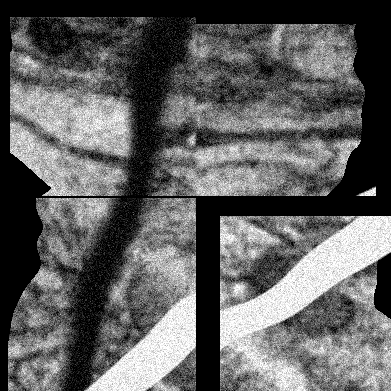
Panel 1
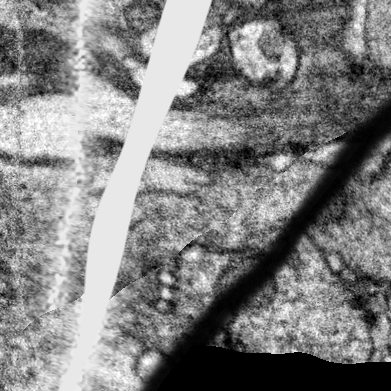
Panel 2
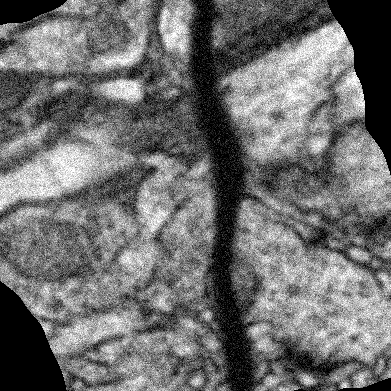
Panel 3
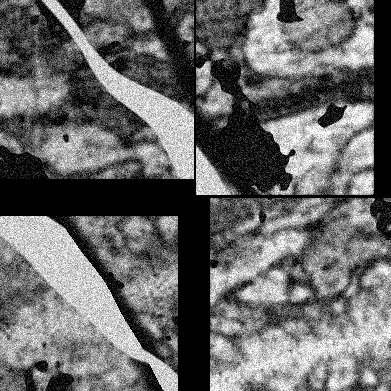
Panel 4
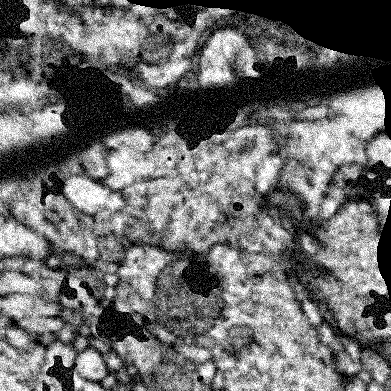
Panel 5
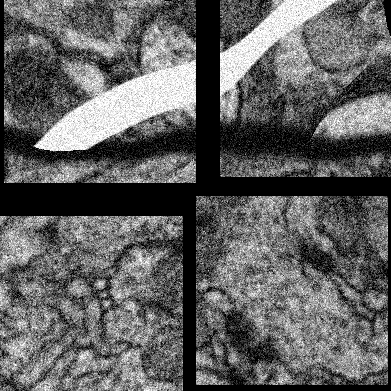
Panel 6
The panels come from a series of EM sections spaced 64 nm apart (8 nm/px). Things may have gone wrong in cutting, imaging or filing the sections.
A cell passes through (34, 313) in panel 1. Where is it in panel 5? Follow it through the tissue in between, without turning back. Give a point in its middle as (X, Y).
(1, 285)

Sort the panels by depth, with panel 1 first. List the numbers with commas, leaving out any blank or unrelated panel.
1, 2, 5, 3, 6, 4

